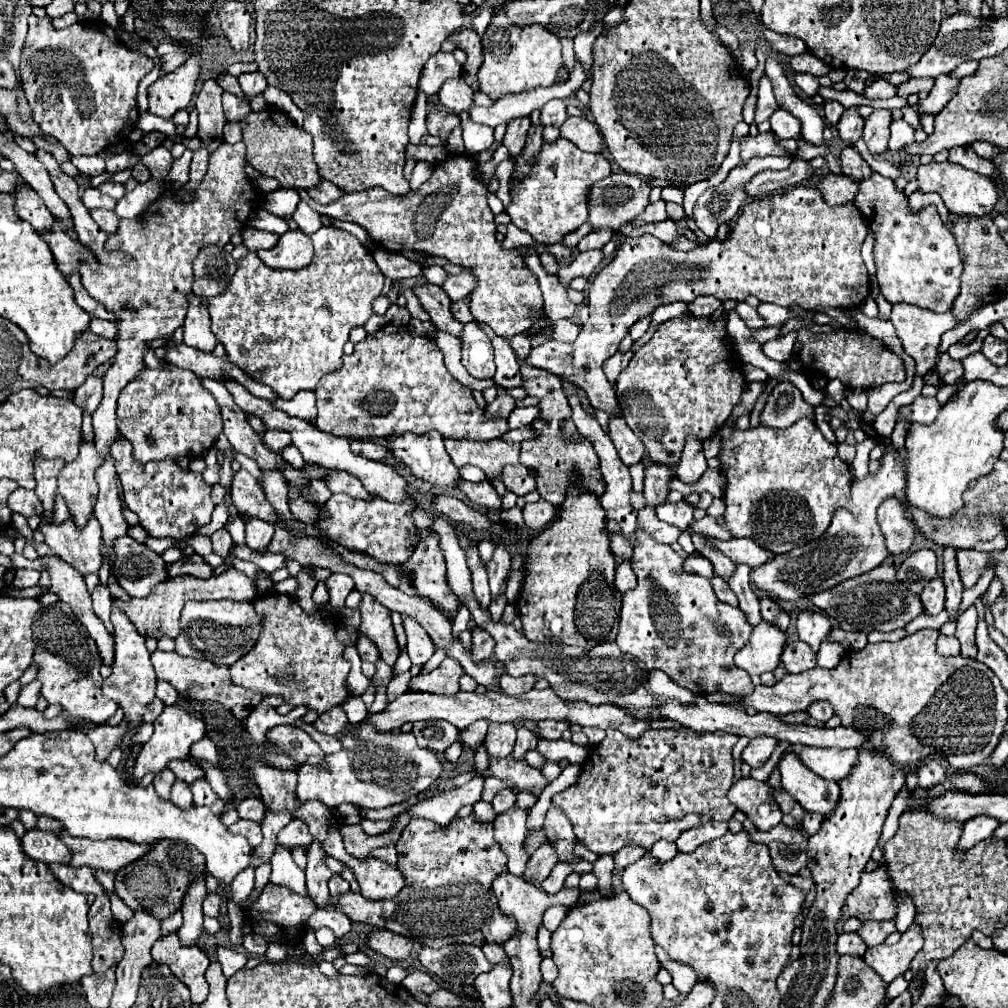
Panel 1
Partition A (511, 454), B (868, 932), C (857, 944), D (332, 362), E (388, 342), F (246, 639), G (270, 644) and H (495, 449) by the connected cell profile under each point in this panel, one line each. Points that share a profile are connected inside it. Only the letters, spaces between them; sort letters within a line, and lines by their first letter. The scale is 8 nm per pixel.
A H
B
C
D
E
F
G

